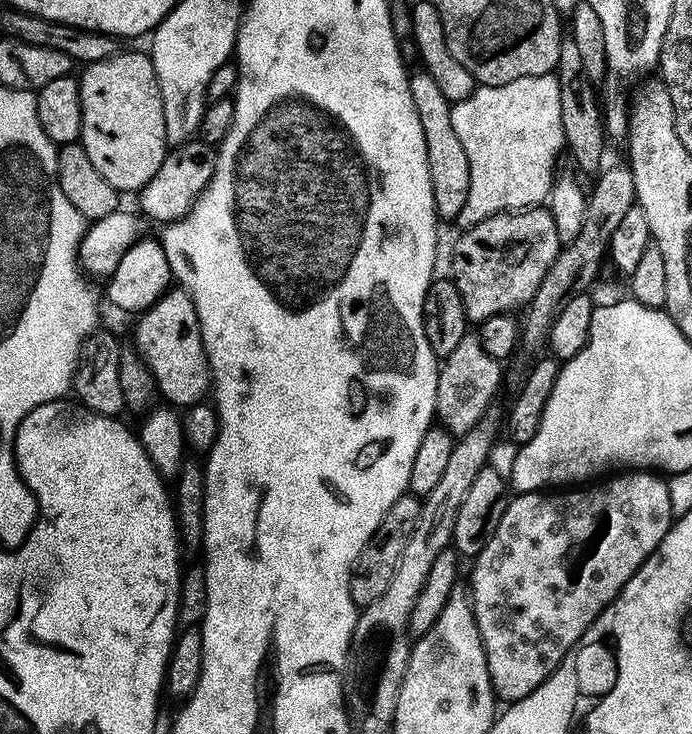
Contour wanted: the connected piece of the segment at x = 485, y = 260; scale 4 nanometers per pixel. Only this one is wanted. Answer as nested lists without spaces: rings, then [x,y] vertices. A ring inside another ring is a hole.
[[[544,206],[499,212],[497,216],[486,218],[472,228],[463,229],[459,234],[461,236],[452,248],[450,276],[456,281],[458,294],[462,298],[468,319],[472,322],[512,314],[517,311],[515,308],[523,309],[534,298],[534,290],[538,290],[542,278],[546,278],[546,270],[550,270],[562,247],[558,238],[558,226],[554,226],[552,213]]]

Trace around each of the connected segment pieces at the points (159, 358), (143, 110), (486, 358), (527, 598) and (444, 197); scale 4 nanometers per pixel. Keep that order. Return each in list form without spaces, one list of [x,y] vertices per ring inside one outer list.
[[[179,286],[169,287],[164,296],[158,298],[158,302],[154,302],[154,306],[150,306],[146,311],[139,313],[137,320],[140,321],[136,324],[134,348],[140,353],[140,359],[144,361],[156,379],[156,388],[160,391],[161,397],[172,406],[201,403],[205,399],[204,391],[209,391],[210,388],[210,369],[208,356],[204,352],[198,314],[194,310],[191,294]]]
[[[117,51],[116,55],[102,62],[83,65],[79,73],[80,86],[80,138],[78,143],[86,150],[90,162],[94,162],[98,174],[110,182],[121,194],[139,193],[140,189],[158,174],[158,166],[162,166],[165,156],[170,151],[168,135],[166,134],[166,118],[164,103],[158,86],[158,78],[154,74],[154,62],[147,51],[124,52]]]
[[[469,334],[462,338],[462,342],[458,342],[458,346],[454,346],[454,350],[450,350],[450,354],[443,357],[440,364],[440,373],[438,374],[438,394],[436,395],[436,414],[435,419],[438,421],[439,427],[445,432],[451,432],[453,437],[459,438],[465,436],[476,424],[485,417],[488,403],[496,394],[496,390],[502,384],[502,364],[501,361],[490,358],[490,354],[486,354],[486,350],[482,350],[480,339],[477,335]]]
[[[624,470],[621,476],[612,476],[601,484],[593,483],[591,486],[576,486],[571,490],[537,490],[535,492],[522,492],[512,497],[504,505],[504,513],[486,546],[471,561],[472,573],[466,581],[467,591],[470,593],[473,610],[473,621],[477,624],[477,632],[484,647],[486,662],[488,663],[489,678],[492,682],[492,690],[496,694],[497,701],[515,702],[526,698],[540,683],[552,673],[564,660],[571,648],[582,638],[596,616],[616,599],[616,595],[626,586],[626,582],[635,572],[642,567],[649,556],[655,552],[656,547],[662,542],[662,538],[668,533],[674,523],[668,485],[655,471],[652,470]]]
[[[413,71],[408,85],[414,98],[414,110],[418,110],[418,122],[422,122],[422,138],[426,138],[426,158],[430,166],[436,215],[441,221],[455,222],[470,194],[470,162],[466,158],[466,150],[462,150],[462,142],[458,142],[458,134],[454,134],[452,104],[428,72]]]

